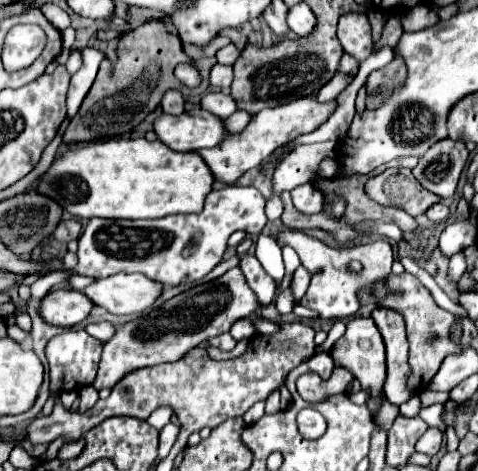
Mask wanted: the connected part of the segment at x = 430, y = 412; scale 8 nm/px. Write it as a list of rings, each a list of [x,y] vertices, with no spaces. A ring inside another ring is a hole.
[[[437,403],[421,409],[418,415],[428,424],[429,427],[439,427],[441,432],[445,433],[447,425],[445,425],[441,419],[442,411],[443,405]]]

